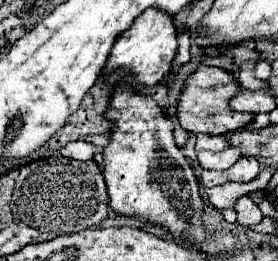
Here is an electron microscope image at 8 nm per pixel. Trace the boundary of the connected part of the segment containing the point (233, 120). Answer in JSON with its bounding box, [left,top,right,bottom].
[177,65,253,135]

